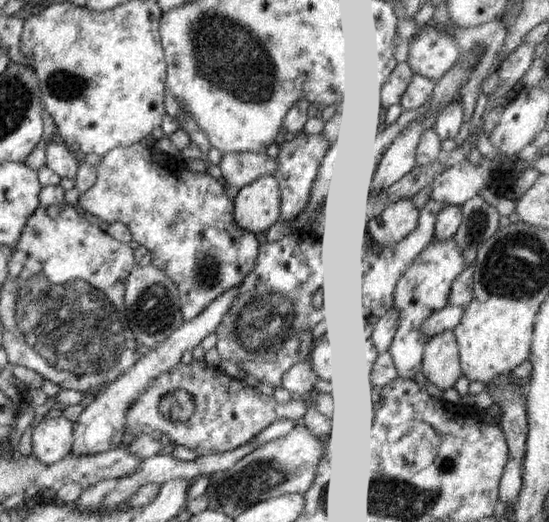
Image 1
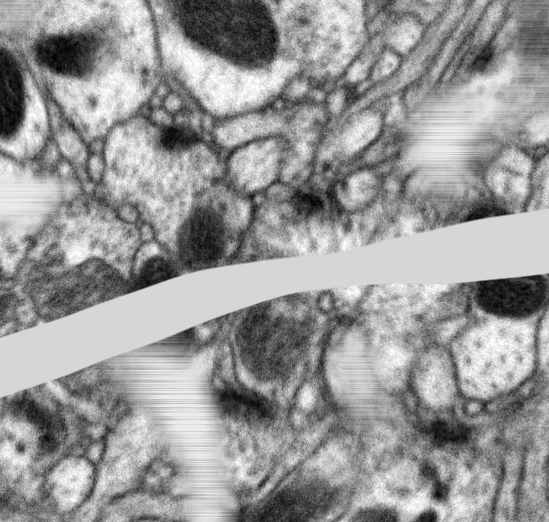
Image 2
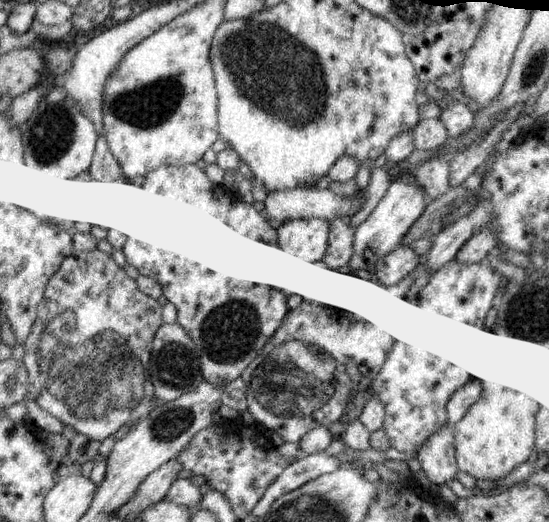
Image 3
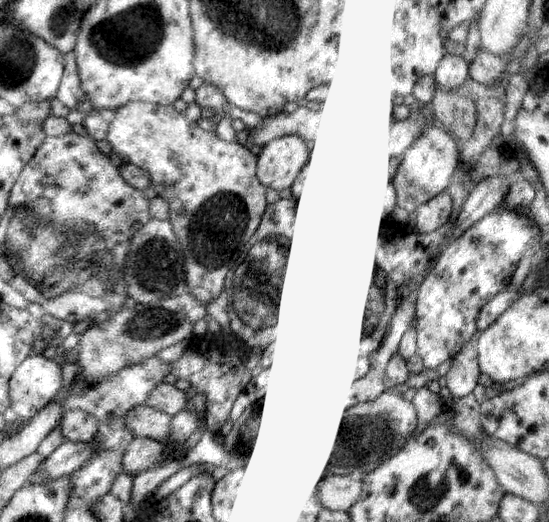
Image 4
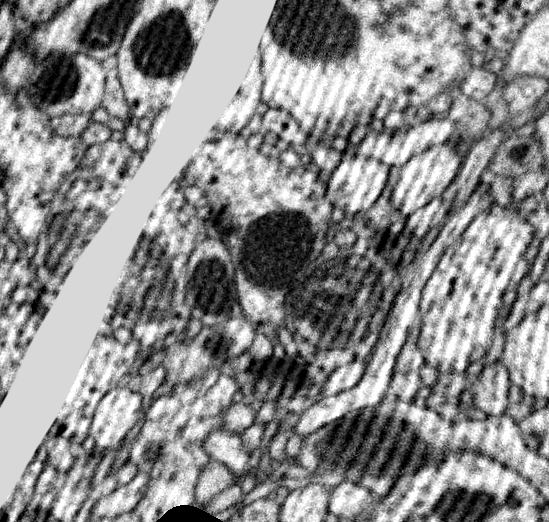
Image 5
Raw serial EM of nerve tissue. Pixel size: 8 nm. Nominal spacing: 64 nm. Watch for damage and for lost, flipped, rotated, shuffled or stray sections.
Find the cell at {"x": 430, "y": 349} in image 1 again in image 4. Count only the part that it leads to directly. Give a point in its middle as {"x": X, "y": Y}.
{"x": 463, "y": 371}

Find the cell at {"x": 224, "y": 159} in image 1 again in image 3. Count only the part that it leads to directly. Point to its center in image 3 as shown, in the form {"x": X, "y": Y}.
{"x": 307, "y": 203}

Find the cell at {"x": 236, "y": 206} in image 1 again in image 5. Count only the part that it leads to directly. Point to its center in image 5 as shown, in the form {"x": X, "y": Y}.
{"x": 356, "y": 183}

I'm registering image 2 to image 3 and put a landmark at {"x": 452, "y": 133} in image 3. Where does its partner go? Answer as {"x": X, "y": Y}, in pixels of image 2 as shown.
{"x": 405, "y": 60}

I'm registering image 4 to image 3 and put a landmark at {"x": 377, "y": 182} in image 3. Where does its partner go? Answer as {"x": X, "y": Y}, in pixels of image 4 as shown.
{"x": 412, "y": 120}

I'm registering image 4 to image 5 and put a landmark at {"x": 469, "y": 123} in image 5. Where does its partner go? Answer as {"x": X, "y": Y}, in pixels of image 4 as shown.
{"x": 453, "y": 114}

